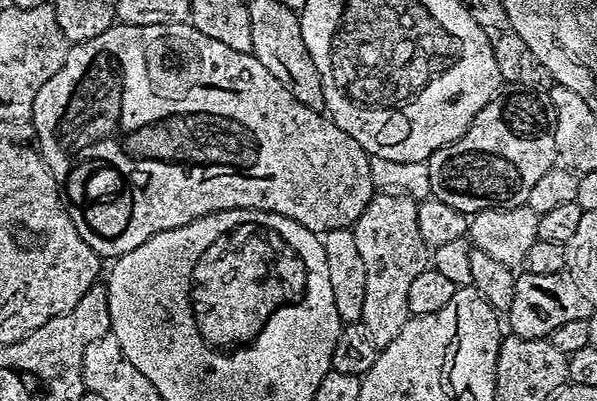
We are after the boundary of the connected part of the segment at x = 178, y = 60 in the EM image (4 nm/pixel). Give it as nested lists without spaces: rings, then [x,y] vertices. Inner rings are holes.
[[[159,19],[154,23],[116,23],[101,31],[101,35],[93,35],[93,39],[74,42],[64,55],[61,67],[49,75],[49,79],[45,79],[45,83],[41,83],[35,92],[29,120],[35,129],[39,153],[55,176],[77,235],[81,235],[91,250],[103,259],[125,255],[161,231],[181,227],[199,217],[226,209],[260,209],[276,213],[322,235],[329,229],[354,226],[377,192],[375,181],[371,178],[372,158],[363,150],[361,143],[357,143],[357,139],[341,131],[330,116],[301,103],[301,99],[292,95],[282,76],[269,71],[269,67],[258,61],[254,53],[233,51],[233,47],[225,47],[225,43],[209,39],[209,35],[201,35],[201,31],[187,21]]]

